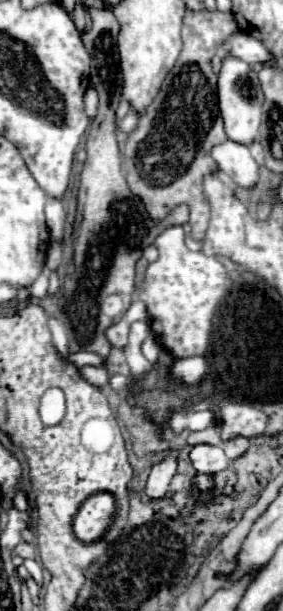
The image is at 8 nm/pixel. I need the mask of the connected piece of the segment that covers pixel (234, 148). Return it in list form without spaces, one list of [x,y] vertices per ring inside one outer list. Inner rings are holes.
[[[225,140],[213,146],[211,156],[219,168],[223,168],[233,178],[233,182],[243,188],[251,188],[259,180],[259,166],[253,160],[247,144]]]

